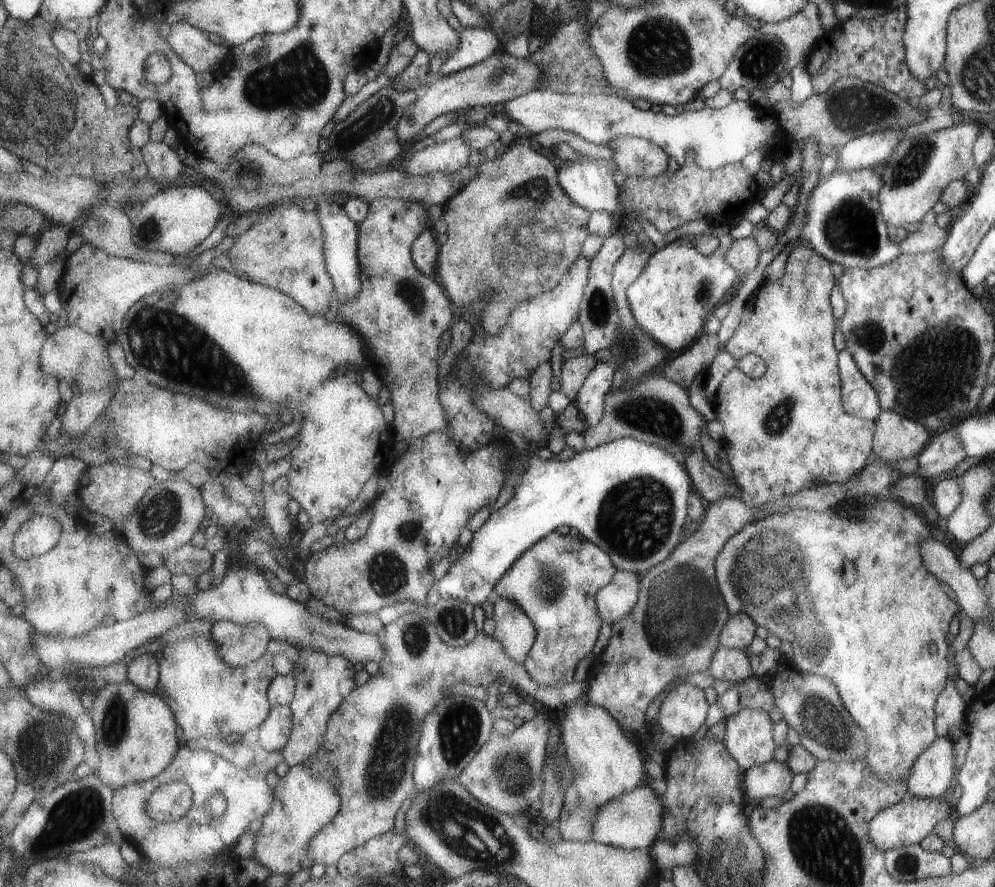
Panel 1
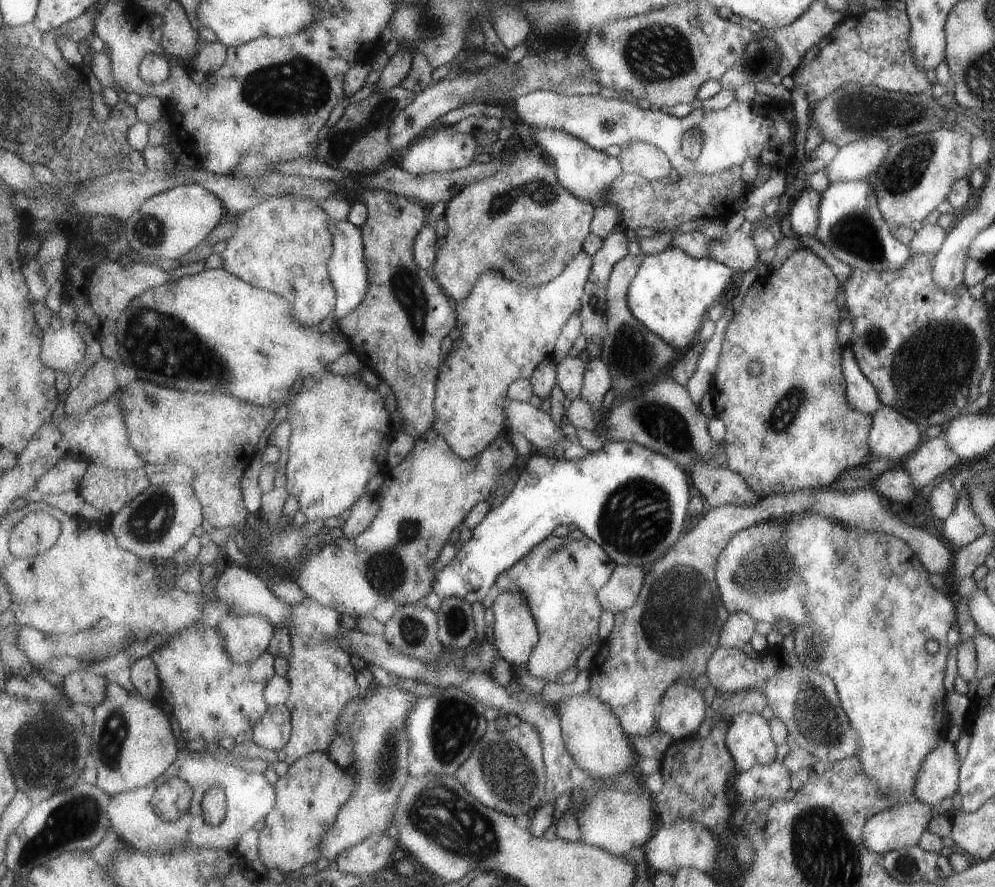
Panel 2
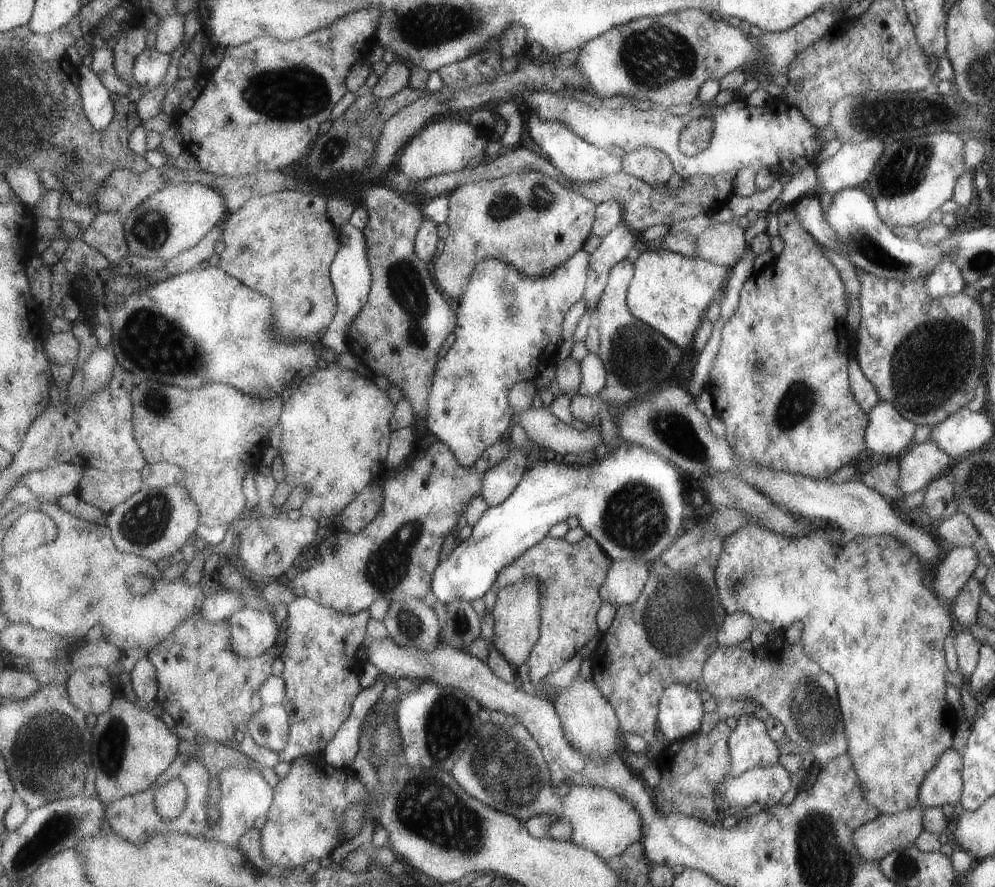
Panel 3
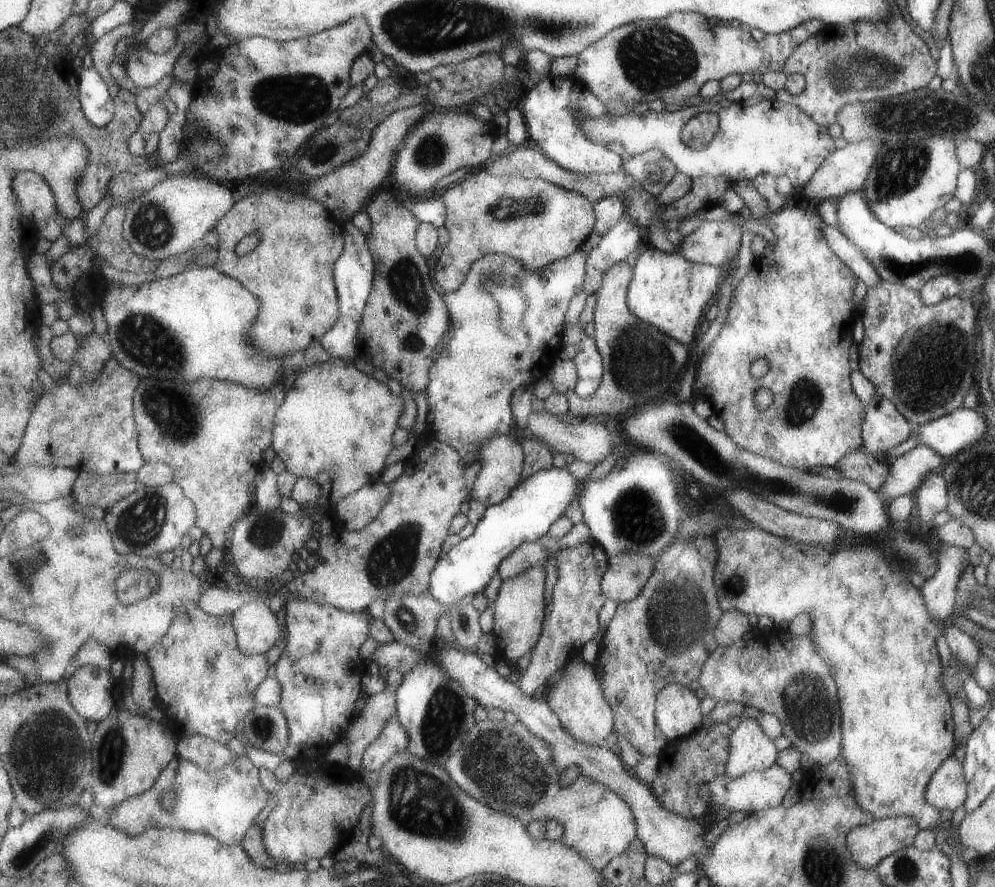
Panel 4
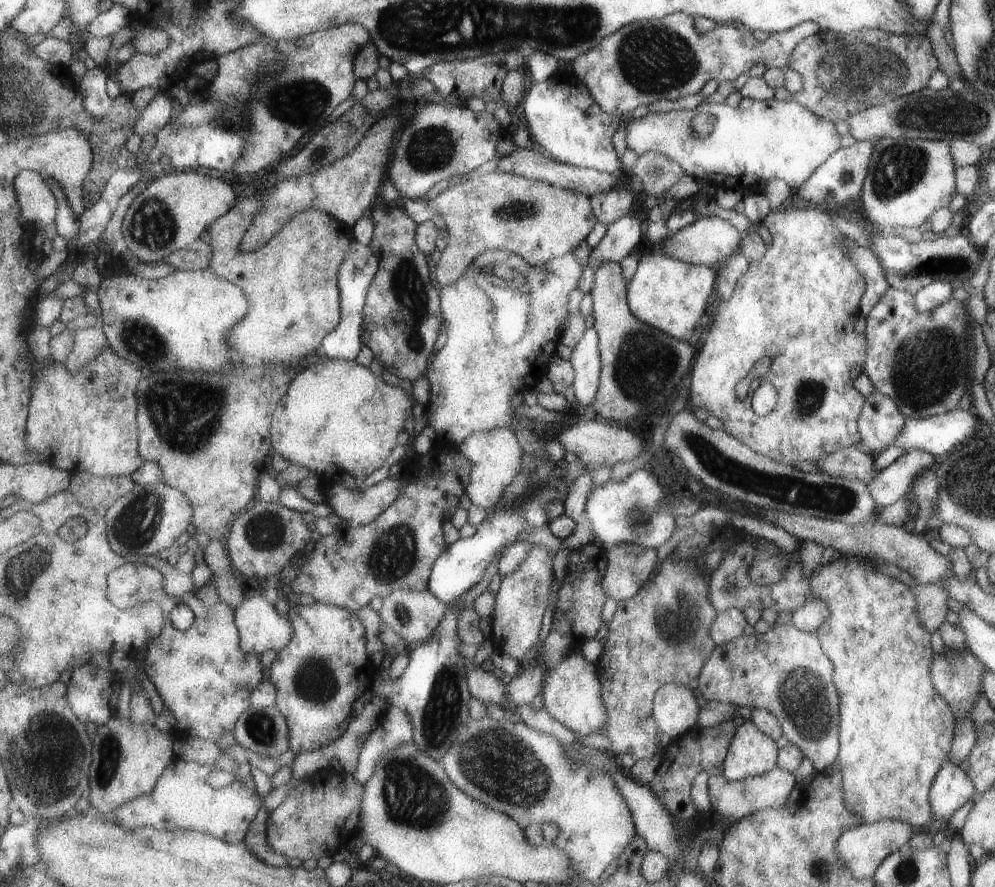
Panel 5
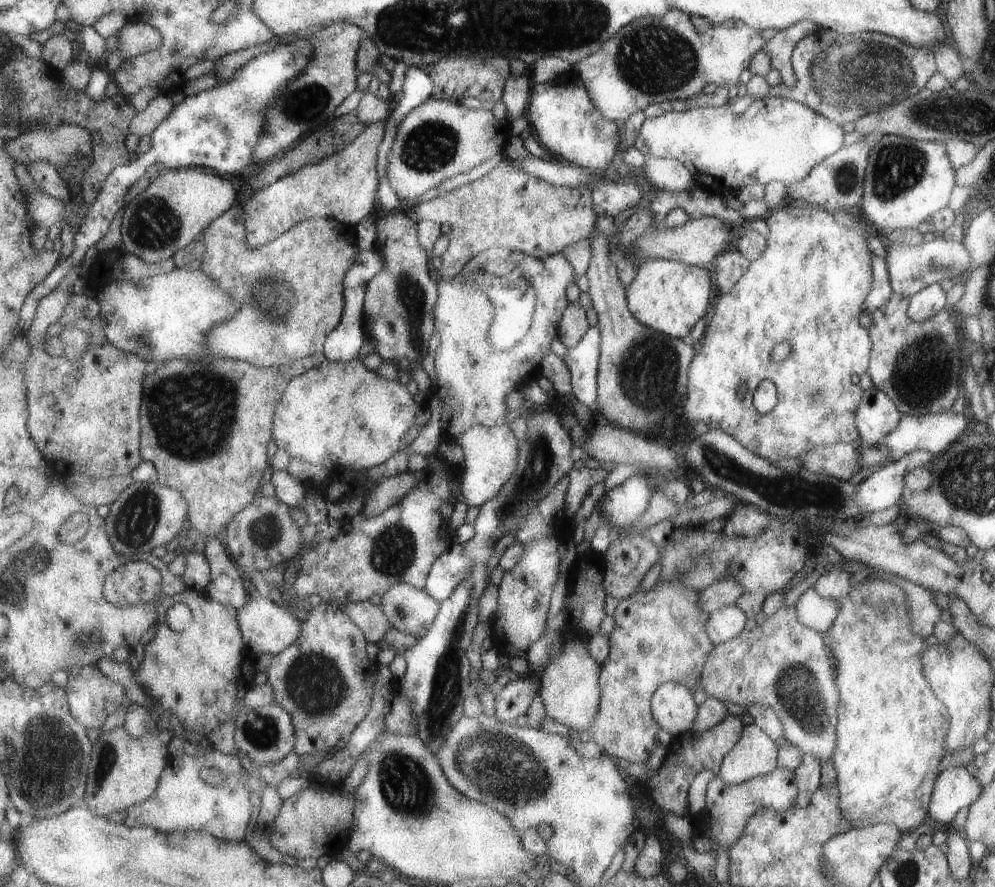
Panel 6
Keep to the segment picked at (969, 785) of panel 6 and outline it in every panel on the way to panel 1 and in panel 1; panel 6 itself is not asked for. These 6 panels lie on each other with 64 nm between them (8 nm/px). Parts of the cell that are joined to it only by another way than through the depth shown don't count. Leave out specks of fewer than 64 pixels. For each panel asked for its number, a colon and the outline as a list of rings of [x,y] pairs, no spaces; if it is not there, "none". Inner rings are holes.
1: [[[935,738],[919,758],[915,758],[907,784],[907,798],[943,798],[955,786],[955,750],[949,738]]]
2: [[[947,740],[939,742],[939,746],[927,754],[923,766],[919,766],[911,786],[911,798],[929,806],[939,806],[943,798],[951,798],[957,792],[959,764],[955,744]]]
3: [[[949,748],[925,774],[917,792],[917,802],[921,808],[941,808],[943,804],[953,806],[961,800],[961,784],[961,758]]]
4: [[[953,754],[937,766],[935,774],[931,774],[925,788],[925,802],[933,808],[955,810],[963,806],[967,798],[967,782],[963,776],[963,762],[959,762]]]
5: [[[949,760],[935,774],[929,788],[929,806],[933,820],[949,820],[949,816],[961,808],[975,794],[971,778],[957,764]]]

